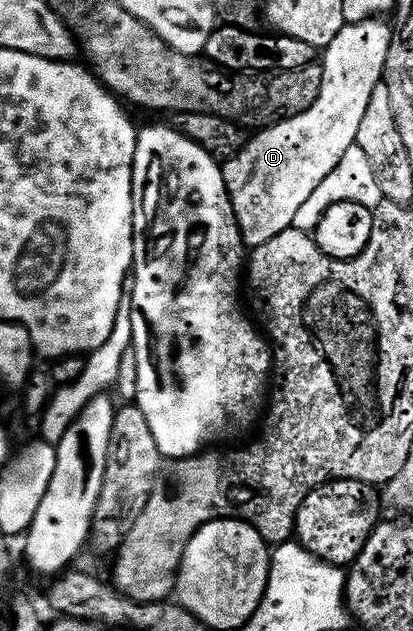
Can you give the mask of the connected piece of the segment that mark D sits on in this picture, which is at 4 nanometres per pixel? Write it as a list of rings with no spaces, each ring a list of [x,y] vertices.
[[[384,18],[368,19],[362,23],[350,23],[342,27],[339,37],[324,48],[325,59],[320,60],[323,69],[323,81],[319,89],[319,97],[311,109],[294,119],[276,123],[273,127],[258,130],[257,135],[248,140],[241,152],[224,164],[225,192],[233,206],[233,215],[237,218],[237,228],[241,231],[241,242],[252,249],[271,241],[279,233],[283,233],[293,225],[295,213],[307,202],[307,197],[319,189],[319,184],[335,165],[347,153],[347,149],[355,146],[359,121],[363,121],[363,113],[371,99],[371,93],[382,86],[387,65],[387,53],[391,49],[393,27],[385,24]]]

